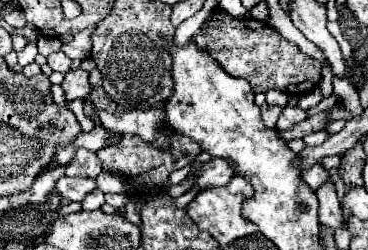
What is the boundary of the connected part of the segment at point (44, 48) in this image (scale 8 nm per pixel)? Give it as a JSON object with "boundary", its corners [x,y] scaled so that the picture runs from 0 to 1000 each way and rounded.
{"boundary":[[[106,144],[101,184],[106,184],[106,216],[111,216],[111,224],[133,224],[139,208],[160,208],[160,200],[166,200],[160,152],[122,152],[122,144]]]}

